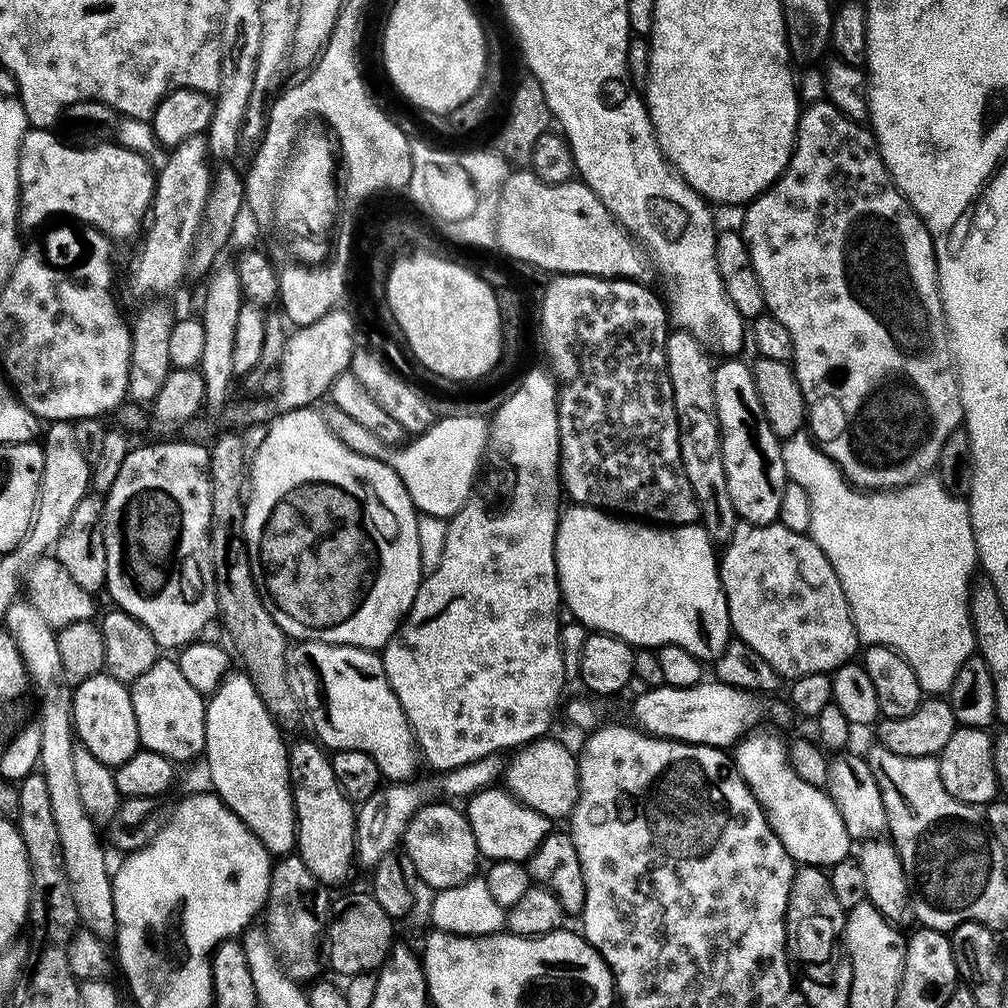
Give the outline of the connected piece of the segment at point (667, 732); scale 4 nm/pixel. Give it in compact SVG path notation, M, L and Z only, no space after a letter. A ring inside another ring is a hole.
M705 678L694 686L678 686L677 688L663 683L658 688L650 688L641 693L641 696L632 704L631 723L641 732L663 740L677 740L687 744L709 744L711 748L728 750L757 727L755 726L756 719L760 716L760 708L756 705L757 693L744 692L741 688L723 684L715 678Z

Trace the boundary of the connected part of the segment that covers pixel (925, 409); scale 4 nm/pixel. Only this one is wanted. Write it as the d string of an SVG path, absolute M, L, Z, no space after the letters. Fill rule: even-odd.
M827 99L807 105L800 114L796 149L792 151L786 170L761 196L751 201L743 212L742 235L750 250L750 262L754 262L754 274L758 274L758 282L762 282L764 307L774 318L778 318L778 322L782 322L782 326L786 326L786 330L790 330L790 363L798 378L798 386L802 386L806 424L810 432L812 428L811 435L822 445L823 452L840 467L840 473L848 479L848 483L861 490L901 488L914 483L921 476L929 475L939 465L946 438L950 438L955 428L961 427L964 411L960 405L960 382L956 378L950 337L946 331L932 239L922 218L892 181L875 135L861 121L851 120L828 103Z

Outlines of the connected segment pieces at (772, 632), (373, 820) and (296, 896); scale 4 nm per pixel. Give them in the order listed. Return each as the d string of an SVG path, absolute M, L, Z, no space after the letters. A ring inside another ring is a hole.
M740 522L736 525L736 535L727 541L725 548L728 549L722 552L719 557L718 567L720 584L724 587L724 597L728 603L728 619L731 631L739 639L745 640L754 650L758 650L758 654L762 654L762 658L766 658L766 662L770 662L770 666L774 666L774 670L778 670L781 678L799 678L815 672L831 674L840 665L849 663L855 657L852 655L856 652L858 637L856 635L856 623L852 621L852 605L846 602L846 594L842 590L842 582L838 582L838 574L834 570L834 566L830 566L826 554L822 554L822 550L813 542L811 535L803 532L792 532L785 524L779 522L760 527L752 527L750 524Z
M392 782L387 786L381 786L376 789L366 802L359 805L356 813L356 860L365 870L371 870L376 867L376 863L390 851L393 851L404 839L404 828L408 820L419 808L423 808L425 803L433 799L436 788L432 784L416 784L417 782Z
M299 854L281 856L271 865L268 874L268 899L262 909L262 927L270 938L270 946L276 951L284 973L297 982L312 982L321 974L322 924L304 904L320 904L325 889L310 874L310 866L302 862Z

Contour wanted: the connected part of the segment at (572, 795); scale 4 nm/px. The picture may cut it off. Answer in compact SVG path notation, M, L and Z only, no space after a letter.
M541 738L525 744L523 748L511 753L512 761L502 768L502 784L521 804L532 808L538 814L555 818L555 816L571 817L580 793L578 782L578 756L560 740Z

